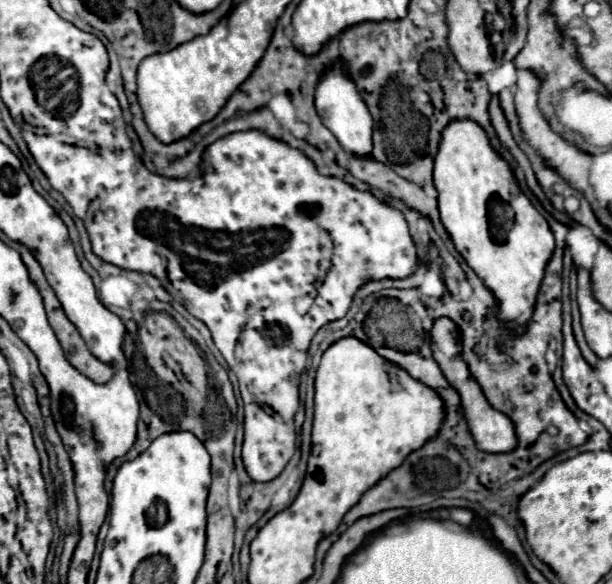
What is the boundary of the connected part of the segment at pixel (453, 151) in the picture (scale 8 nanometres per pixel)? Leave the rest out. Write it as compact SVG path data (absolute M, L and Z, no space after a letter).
M452 121L444 129L434 161L434 187L438 189L442 225L448 231L456 251L466 259L466 263L482 279L484 287L488 287L488 291L494 295L500 321L506 327L512 327L516 335L520 335L520 331L524 331L524 323L528 323L528 319L532 317L532 307L536 305L536 295L544 277L544 269L554 251L554 235L546 219L532 207L528 197L520 193L510 165L492 149L484 129L474 121Z

